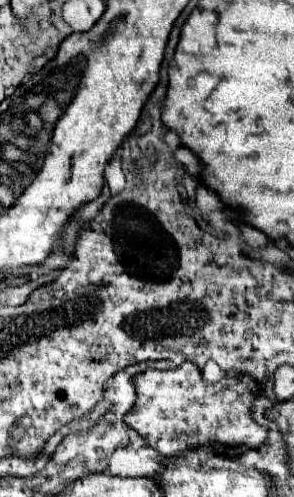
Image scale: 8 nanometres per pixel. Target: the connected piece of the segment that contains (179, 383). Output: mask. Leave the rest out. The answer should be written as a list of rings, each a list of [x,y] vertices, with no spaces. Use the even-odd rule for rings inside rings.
[[[186,360],[182,366],[174,370],[146,370],[134,378],[134,384],[136,384],[138,400],[124,420],[132,430],[142,434],[148,440],[148,444],[154,450],[158,450],[162,456],[182,456],[188,450],[196,450],[198,446],[204,446],[206,442],[260,448],[268,436],[268,428],[252,420],[252,402],[260,396],[262,386],[250,374],[224,376],[220,382],[208,384],[202,378],[202,370],[194,362]]]

